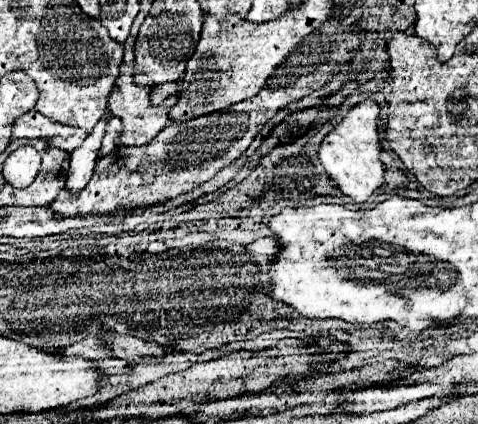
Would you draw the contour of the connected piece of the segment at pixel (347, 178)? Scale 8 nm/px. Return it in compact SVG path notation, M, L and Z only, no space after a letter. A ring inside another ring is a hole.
M363 100L357 106L353 106L347 112L347 116L319 144L317 152L319 162L333 178L333 182L341 188L341 192L353 198L355 202L365 202L383 184L383 162L379 160L381 144L377 134L377 118L379 106L373 100Z

